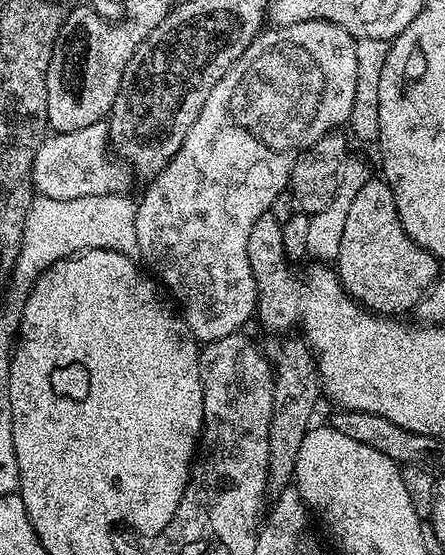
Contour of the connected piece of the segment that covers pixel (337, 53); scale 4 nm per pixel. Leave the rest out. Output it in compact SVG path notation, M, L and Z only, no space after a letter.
M309 20L267 27L258 33L257 38L248 46L248 50L244 50L244 54L228 70L228 74L224 74L224 78L216 82L212 94L208 94L208 102L204 102L204 110L200 110L200 118L192 122L192 130L188 130L188 138L184 138L180 150L176 150L176 154L170 159L168 166L164 166L161 174L147 183L150 185L147 186L146 193L143 194L142 200L137 201L138 256L141 263L157 277L160 284L160 279L162 279L161 287L167 293L170 291L178 299L177 307L180 309L180 315L186 321L195 340L209 342L228 338L241 333L245 329L242 327L249 320L255 319L258 307L258 287L256 278L252 274L252 266L248 262L248 234L252 234L252 226L256 226L256 218L269 213L272 202L276 202L276 194L287 191L292 166L299 154L312 147L320 138L324 138L324 134L341 129L350 119L352 102L356 102L356 41L348 34L348 30L327 20Z

